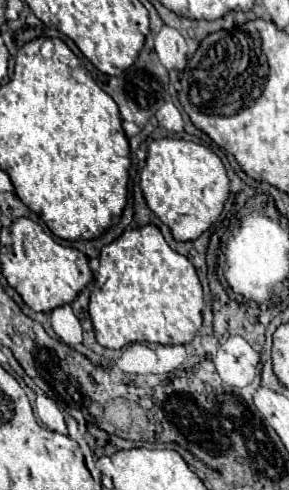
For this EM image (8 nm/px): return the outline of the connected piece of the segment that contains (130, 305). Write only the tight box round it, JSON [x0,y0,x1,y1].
[88,224,204,350]

